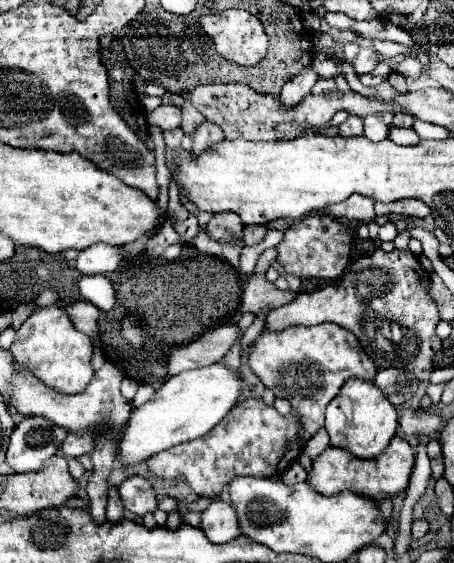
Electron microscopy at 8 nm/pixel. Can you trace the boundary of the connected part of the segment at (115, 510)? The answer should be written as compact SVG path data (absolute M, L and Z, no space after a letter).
M115 488L109 490L109 504L107 504L107 520L109 522L121 522L123 520L123 504Z

